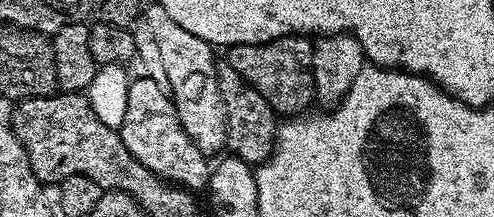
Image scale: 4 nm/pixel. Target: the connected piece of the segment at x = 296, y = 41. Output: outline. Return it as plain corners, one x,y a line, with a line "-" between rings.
284,35
266,43
244,43
228,48
227,61
271,105
281,117
300,117
314,106
314,40
304,35

